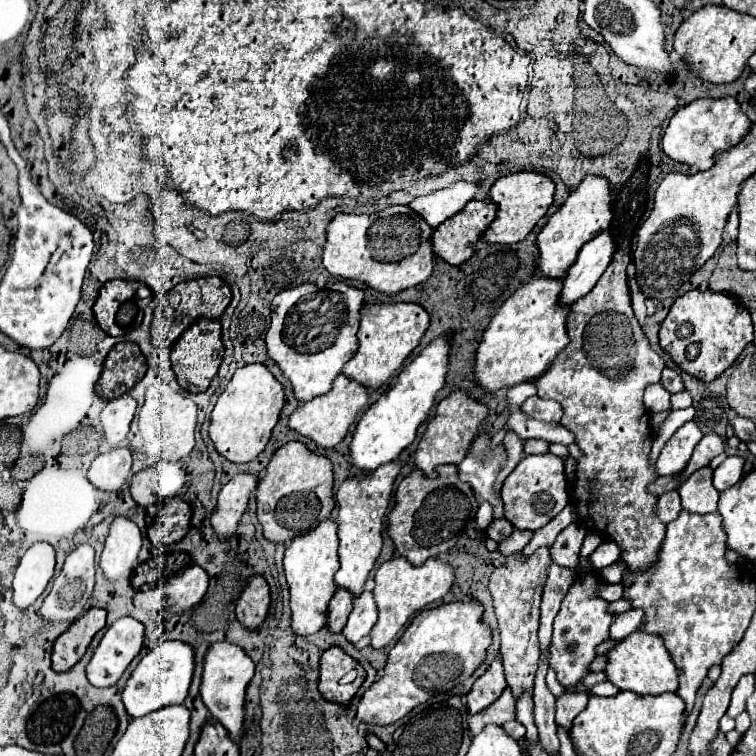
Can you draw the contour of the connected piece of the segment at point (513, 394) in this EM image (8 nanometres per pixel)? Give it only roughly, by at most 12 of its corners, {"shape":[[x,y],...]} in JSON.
{"shape":[[520,383],[508,389],[510,411],[536,395],[536,383]]}

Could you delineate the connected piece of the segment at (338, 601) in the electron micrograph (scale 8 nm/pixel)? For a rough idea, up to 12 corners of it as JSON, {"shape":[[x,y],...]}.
{"shape":[[338,589],[328,607],[328,629],[346,625],[354,595]]}

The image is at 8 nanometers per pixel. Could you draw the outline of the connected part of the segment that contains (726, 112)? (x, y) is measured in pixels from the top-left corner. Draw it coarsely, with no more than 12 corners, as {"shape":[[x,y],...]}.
{"shape":[[734,97],[680,107],[664,153],[708,169],[752,121]]}

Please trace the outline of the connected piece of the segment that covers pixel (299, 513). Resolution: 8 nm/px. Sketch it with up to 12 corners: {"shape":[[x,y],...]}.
{"shape":[[282,445],[256,489],[264,537],[286,543],[334,509],[332,461]]}

